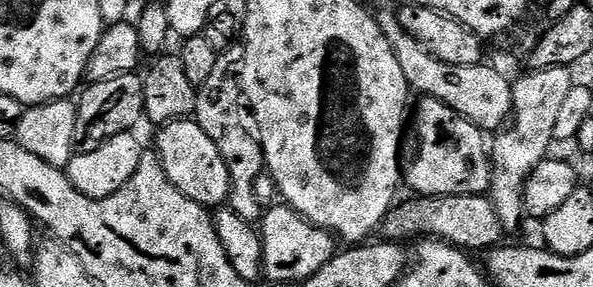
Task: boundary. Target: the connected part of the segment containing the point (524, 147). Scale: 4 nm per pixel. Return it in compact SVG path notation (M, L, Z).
M551 67L541 71L529 70L528 75L522 76L518 81L516 79L512 83L512 120L495 136L497 139L493 138L490 143L490 154L494 168L490 198L492 204L498 209L498 217L504 222L505 228L512 229L512 227L519 225L520 218L525 218L524 186L531 175L537 174L539 167L536 166L540 162L541 166L549 158L550 152L548 150L554 146L554 124L557 121L558 113L562 109L562 104L566 101L570 89L574 86L572 73L566 67Z

